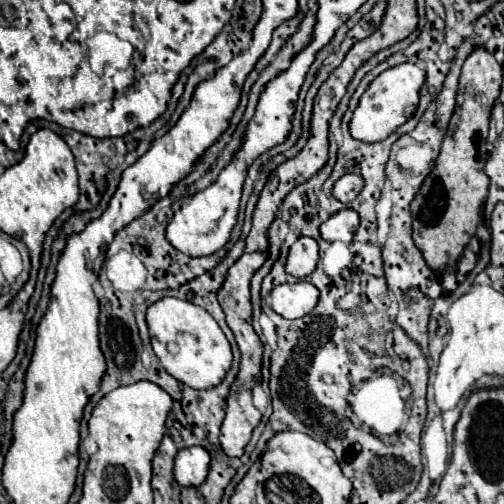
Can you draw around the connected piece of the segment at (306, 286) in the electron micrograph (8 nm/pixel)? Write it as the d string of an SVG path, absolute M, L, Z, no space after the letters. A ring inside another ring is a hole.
M310 282L296 284L280 284L272 290L272 310L280 316L294 320L302 318L318 304L320 292Z

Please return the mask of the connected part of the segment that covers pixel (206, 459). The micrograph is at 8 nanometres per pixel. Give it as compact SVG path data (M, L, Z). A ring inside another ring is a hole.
M202 446L184 448L176 456L174 476L180 486L200 486L210 472L210 454Z

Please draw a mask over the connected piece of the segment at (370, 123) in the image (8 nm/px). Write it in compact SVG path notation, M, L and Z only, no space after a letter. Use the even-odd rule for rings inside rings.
M398 64L382 72L362 94L358 108L350 122L350 134L362 142L380 142L388 138L398 126L412 118L418 106L418 92L426 80L426 72L416 64Z

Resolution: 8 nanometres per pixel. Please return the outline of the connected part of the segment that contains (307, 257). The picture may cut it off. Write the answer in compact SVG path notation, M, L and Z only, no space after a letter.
M298 238L290 252L288 252L288 262L286 262L286 272L292 274L294 278L306 278L316 270L318 262L318 242L314 238Z

